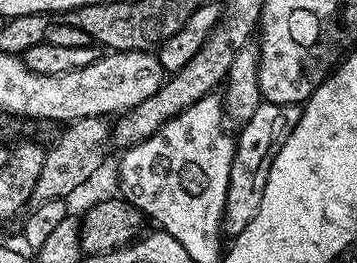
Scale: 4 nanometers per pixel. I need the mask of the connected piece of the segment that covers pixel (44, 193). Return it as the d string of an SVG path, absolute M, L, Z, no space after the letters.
M105 118L76 119L63 131L66 132L54 144L49 144L40 181L36 181L36 189L30 198L31 204L57 199L69 200L70 194L80 190L101 169L106 159L106 143L108 147L112 139L112 127Z

